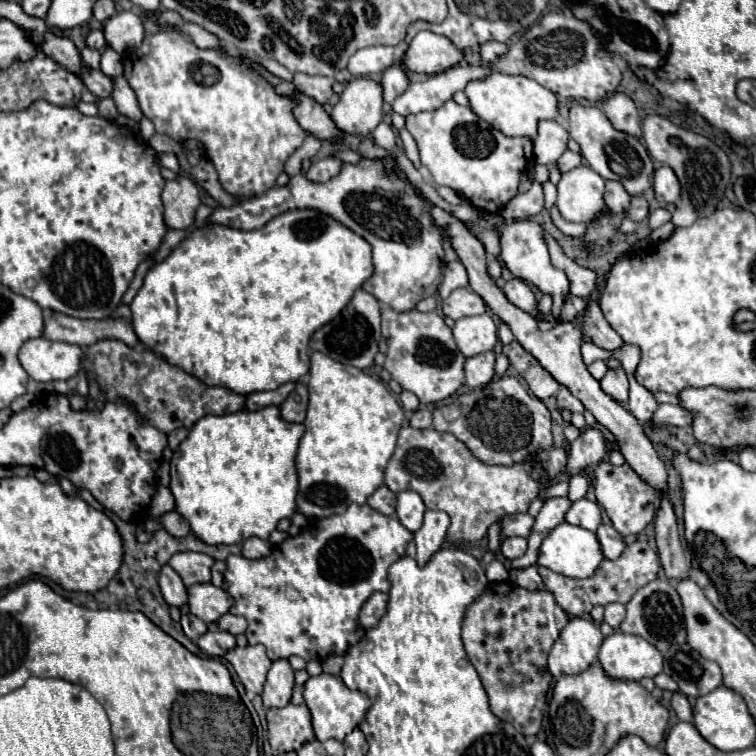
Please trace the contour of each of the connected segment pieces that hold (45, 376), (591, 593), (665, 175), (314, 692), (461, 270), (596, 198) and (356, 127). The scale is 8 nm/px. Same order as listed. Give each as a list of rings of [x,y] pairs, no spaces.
[[[44,336],[26,340],[18,352],[20,364],[36,382],[68,380],[80,370],[82,348],[68,342],[54,342]]]
[[[638,538],[634,544],[626,546],[626,550],[622,552],[620,558],[616,558],[616,560],[602,560],[598,570],[590,578],[582,578],[582,580],[568,578],[568,576],[562,576],[558,572],[552,572],[548,568],[542,568],[542,566],[538,566],[538,570],[540,570],[540,576],[542,576],[544,584],[546,584],[546,588],[554,594],[556,602],[560,604],[560,608],[566,614],[570,614],[570,616],[582,618],[582,616],[590,614],[590,610],[594,606],[606,606],[610,602],[620,602],[620,604],[630,602],[630,598],[642,586],[646,586],[648,582],[658,578],[660,560],[658,560],[658,554],[648,546],[648,542],[644,538]]]
[[[662,166],[654,174],[654,192],[658,202],[672,204],[680,200],[680,182],[670,166]]]
[[[318,674],[318,676],[310,676],[304,684],[304,700],[312,712],[312,724],[314,724],[314,732],[316,738],[320,742],[324,740],[344,740],[346,734],[350,734],[366,716],[368,708],[372,706],[370,698],[362,692],[352,692],[346,688],[346,684],[342,682],[340,676],[332,676],[332,674]]]
[[[450,262],[450,264],[446,264],[446,268],[444,268],[444,278],[442,278],[442,284],[440,284],[440,288],[438,288],[440,298],[444,300],[452,290],[462,288],[462,286],[468,286],[466,268],[462,266],[462,262]]]
[[[590,166],[566,172],[558,182],[558,210],[568,222],[590,222],[604,210],[604,180]]]
[[[352,78],[340,94],[340,102],[332,106],[330,118],[340,132],[370,134],[382,120],[382,86],[370,78]]]

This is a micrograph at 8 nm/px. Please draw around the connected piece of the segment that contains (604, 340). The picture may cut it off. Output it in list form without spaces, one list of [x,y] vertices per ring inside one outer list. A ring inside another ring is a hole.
[[[586,300],[586,310],[576,316],[574,324],[582,330],[584,336],[588,336],[596,346],[604,350],[614,350],[622,344],[622,338],[612,330],[608,320],[604,318],[604,312],[596,300]]]

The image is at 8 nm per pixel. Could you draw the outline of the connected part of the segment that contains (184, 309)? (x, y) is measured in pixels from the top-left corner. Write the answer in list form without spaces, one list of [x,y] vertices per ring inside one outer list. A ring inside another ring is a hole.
[[[290,210],[276,218],[272,218],[266,226],[258,230],[236,230],[230,226],[222,226],[216,222],[206,222],[204,226],[192,230],[186,234],[186,238],[166,256],[162,262],[154,264],[138,294],[130,302],[130,324],[138,336],[138,340],[152,350],[154,354],[160,354],[166,362],[172,362],[172,366],[180,366],[184,372],[192,374],[194,378],[200,378],[200,382],[206,382],[208,386],[224,386],[236,394],[250,394],[258,390],[276,390],[276,386],[282,386],[286,382],[298,382],[308,374],[310,358],[308,358],[308,340],[310,336],[336,318],[340,310],[350,302],[352,294],[362,286],[366,278],[372,276],[372,246],[360,238],[358,234],[352,234],[346,226],[340,226],[334,218],[328,218],[324,214],[316,214],[314,210]]]

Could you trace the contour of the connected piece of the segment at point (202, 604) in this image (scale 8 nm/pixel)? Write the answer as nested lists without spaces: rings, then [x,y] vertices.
[[[194,584],[188,586],[188,608],[190,612],[204,620],[206,624],[216,622],[232,606],[232,598],[222,588],[214,584]]]

